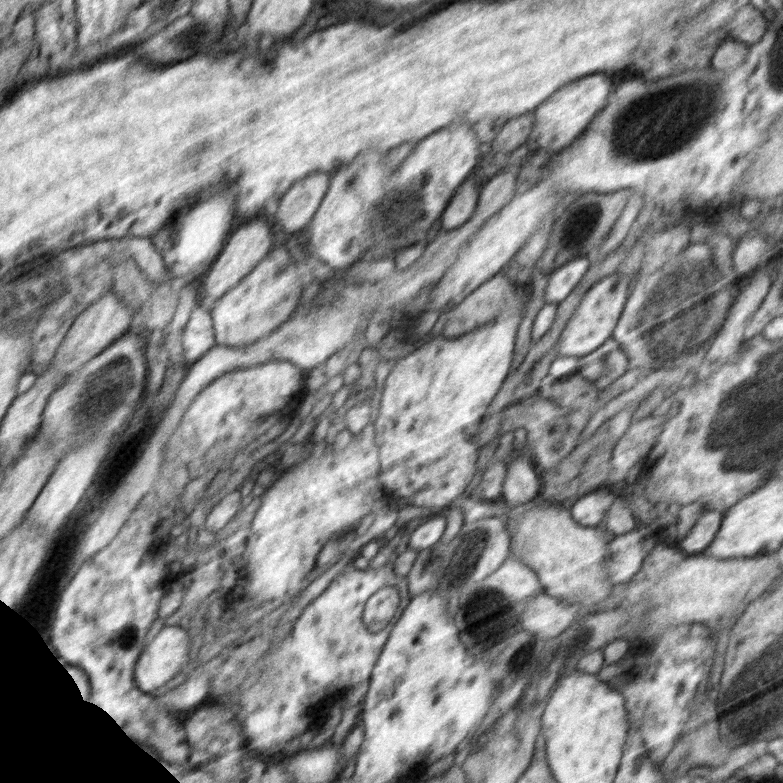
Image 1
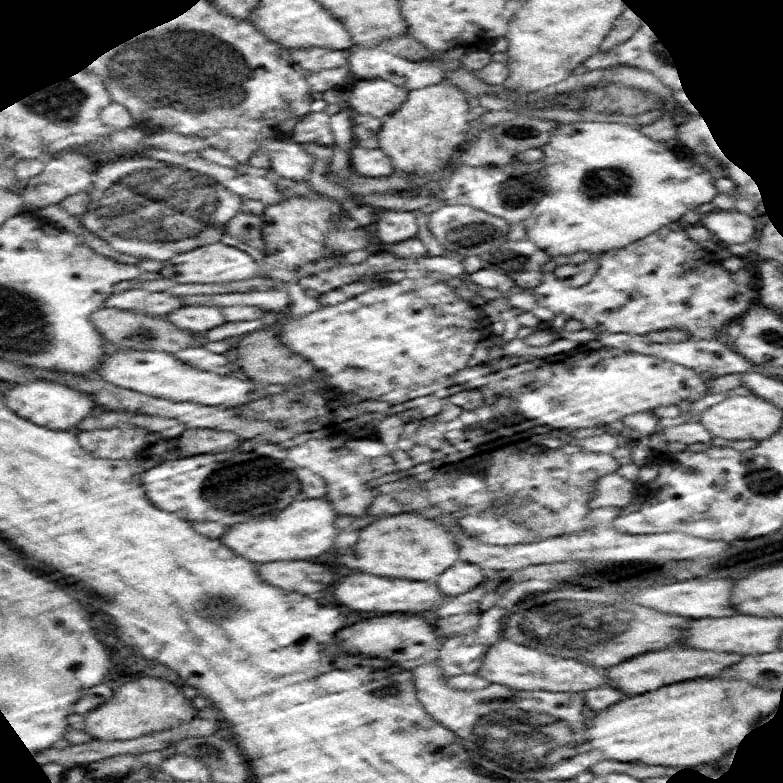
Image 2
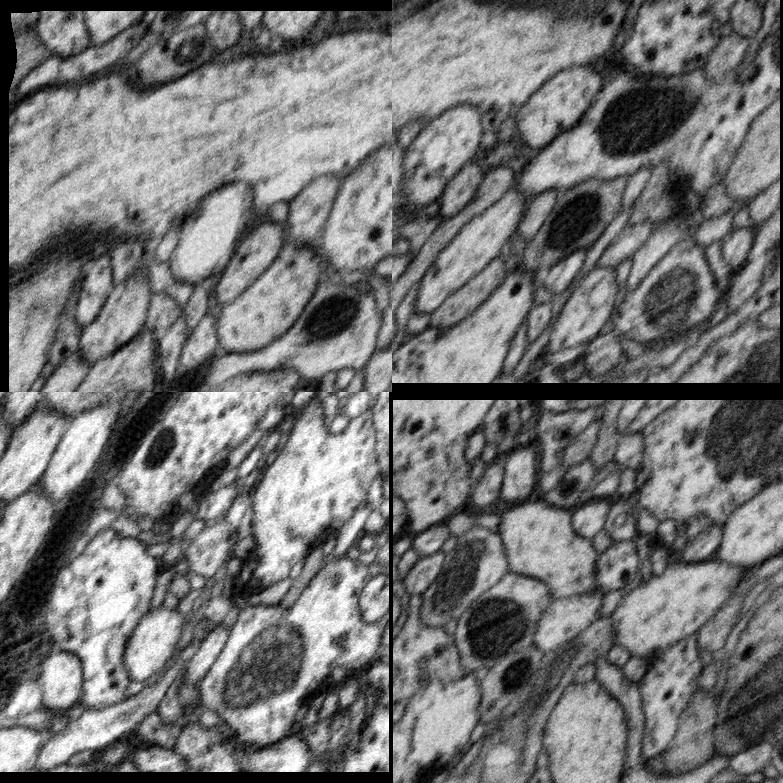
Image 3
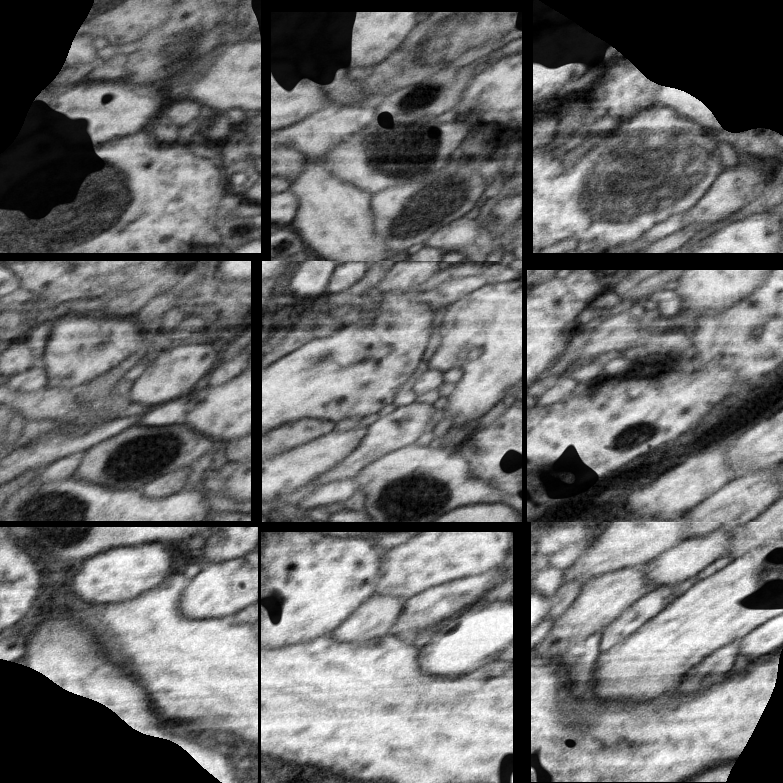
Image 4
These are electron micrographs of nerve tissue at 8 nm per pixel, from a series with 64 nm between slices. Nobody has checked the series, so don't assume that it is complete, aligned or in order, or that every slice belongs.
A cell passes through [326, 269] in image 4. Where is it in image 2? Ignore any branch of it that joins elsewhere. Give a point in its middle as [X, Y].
[391, 227]

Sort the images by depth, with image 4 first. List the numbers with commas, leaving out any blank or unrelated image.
4, 3, 1, 2

